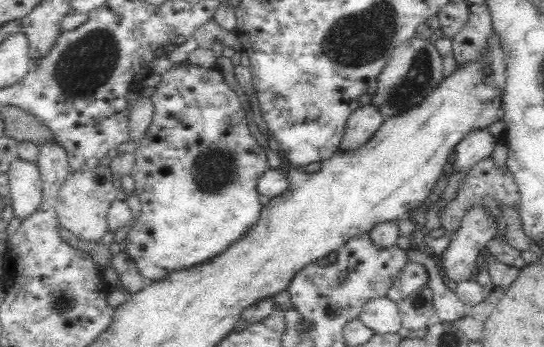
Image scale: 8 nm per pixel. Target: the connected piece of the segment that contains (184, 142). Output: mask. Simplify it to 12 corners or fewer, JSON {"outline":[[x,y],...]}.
{"outline":[[174,65],[132,152],[146,282],[257,222],[270,169],[217,68]]}

